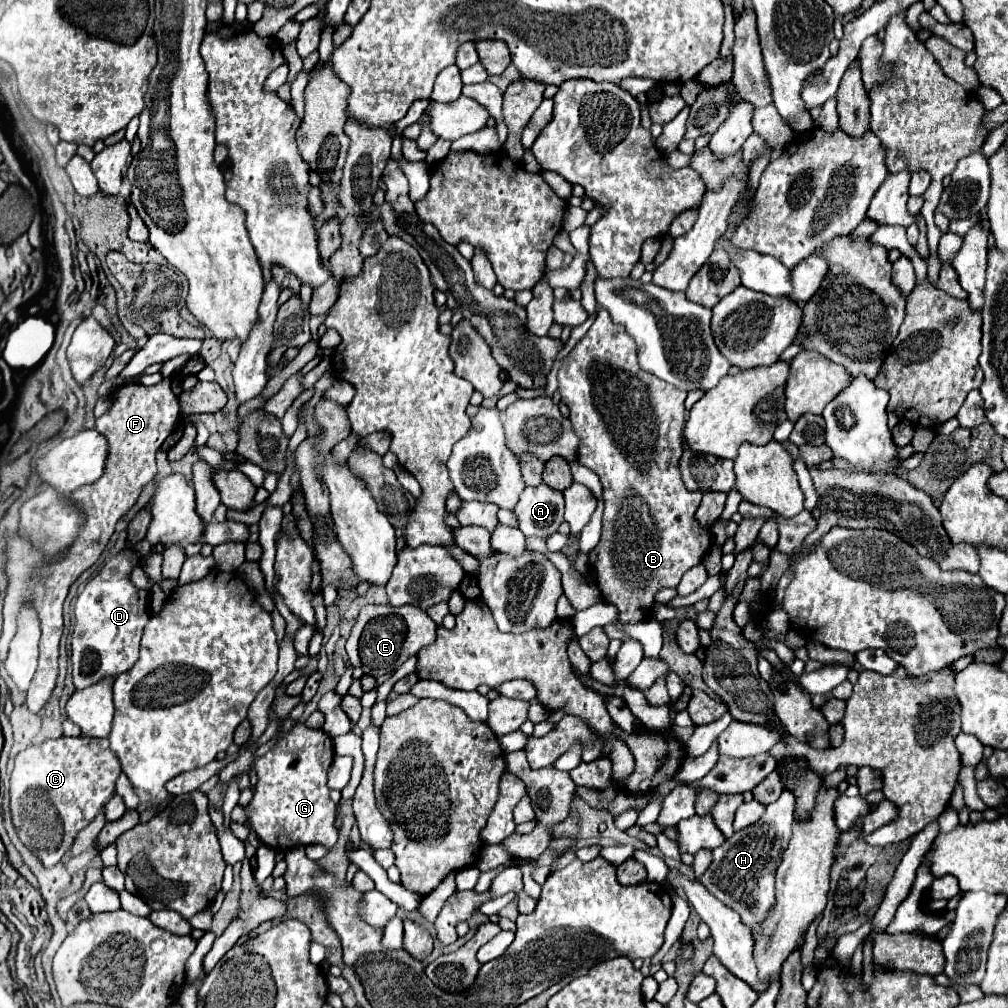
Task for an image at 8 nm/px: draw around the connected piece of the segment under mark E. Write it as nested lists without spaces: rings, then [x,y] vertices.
[[[365,605],[347,639],[347,655],[353,667],[375,679],[393,675],[409,657],[417,655],[425,645],[435,641],[437,625],[419,607],[413,605]]]

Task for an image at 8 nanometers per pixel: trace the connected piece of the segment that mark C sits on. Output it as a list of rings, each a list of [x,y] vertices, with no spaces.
[[[59,737],[31,745],[15,757],[15,767],[9,779],[9,807],[13,827],[21,843],[41,859],[43,867],[53,867],[71,849],[75,835],[85,829],[103,809],[103,805],[115,793],[115,781],[121,775],[117,755],[109,749],[109,739],[87,739],[87,737]]]

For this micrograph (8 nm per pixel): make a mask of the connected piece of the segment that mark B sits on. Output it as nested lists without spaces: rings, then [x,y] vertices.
[[[602,309],[597,313],[596,320],[587,331],[583,339],[577,343],[577,347],[563,359],[563,365],[559,369],[559,393],[561,393],[561,399],[567,403],[569,407],[569,419],[573,423],[573,429],[575,433],[579,435],[581,439],[581,447],[579,447],[579,457],[577,461],[591,469],[593,473],[597,473],[597,477],[601,479],[601,485],[603,485],[603,501],[605,501],[605,513],[603,513],[603,533],[601,533],[601,541],[597,543],[595,549],[589,551],[589,563],[591,567],[595,569],[595,579],[597,579],[597,587],[601,589],[601,595],[607,603],[615,605],[617,607],[617,619],[619,623],[623,625],[631,625],[631,623],[639,623],[639,621],[647,621],[651,617],[651,607],[655,605],[655,595],[659,593],[659,589],[663,587],[677,587],[683,573],[687,569],[691,569],[693,565],[701,563],[705,553],[709,551],[711,547],[711,531],[703,529],[697,519],[695,519],[695,511],[701,503],[701,493],[691,493],[689,489],[685,489],[685,483],[681,481],[681,471],[679,471],[679,459],[681,459],[681,453],[683,453],[683,439],[681,439],[681,433],[683,433],[683,425],[685,425],[685,407],[683,407],[683,401],[687,397],[685,391],[681,389],[675,389],[673,385],[661,381],[659,377],[653,377],[651,373],[643,371],[639,365],[637,365],[637,347],[635,347],[635,341],[633,337],[629,337],[629,333],[625,333],[625,327],[623,325],[615,325],[611,321],[611,317],[607,310]]]

